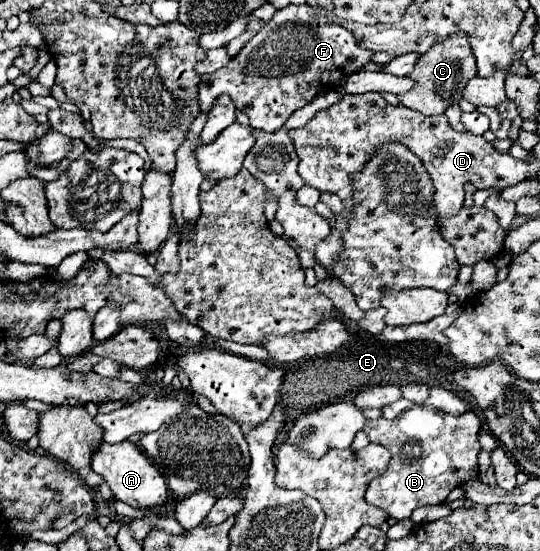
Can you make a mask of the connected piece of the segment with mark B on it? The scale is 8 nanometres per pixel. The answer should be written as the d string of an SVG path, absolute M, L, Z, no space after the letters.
M411 406L407 408L401 416L397 416L395 420L387 420L387 418L377 418L377 420L367 420L363 432L369 436L371 442L379 442L383 444L389 452L391 452L391 464L387 468L387 474L383 474L381 478L374 479L370 482L365 494L365 500L381 510L385 510L391 518L395 520L403 520L409 518L411 512L417 506L425 506L425 504L443 504L449 496L449 492L475 478L479 468L477 468L477 456L481 450L479 444L479 432L481 432L481 420L477 418L475 412L465 412L461 416L451 416L445 412L439 412L435 408L429 406Z

